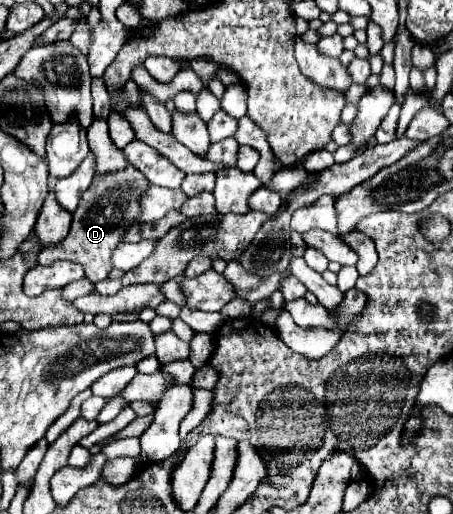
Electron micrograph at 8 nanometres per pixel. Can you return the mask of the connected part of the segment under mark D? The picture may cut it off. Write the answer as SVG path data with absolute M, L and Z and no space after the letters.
M123 170L117 174L117 178L105 178L105 182L93 182L89 190L83 194L71 222L71 230L61 242L61 246L53 246L53 250L41 250L39 252L39 264L51 266L57 260L71 260L83 266L85 276L91 282L99 282L109 278L111 266L111 252L119 246L121 236L125 230L133 224L133 214L137 214L137 198L141 198L141 190L149 186L145 182L145 176L139 170Z

